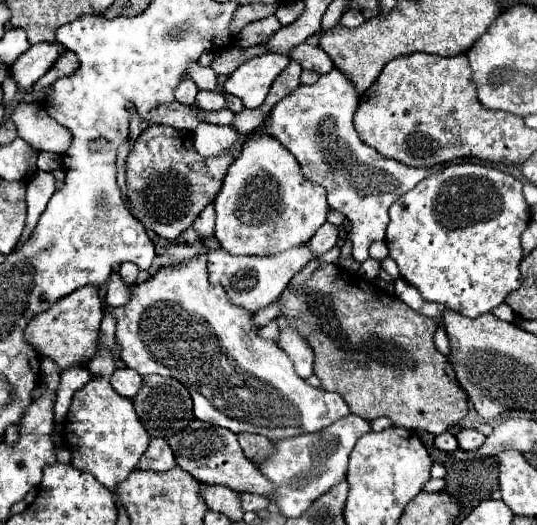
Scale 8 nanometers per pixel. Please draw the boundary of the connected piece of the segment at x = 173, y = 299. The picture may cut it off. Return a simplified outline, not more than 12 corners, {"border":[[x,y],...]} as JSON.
{"border":[[207,254],[131,286],[121,360],[197,420],[277,442],[345,400],[297,376]]}

